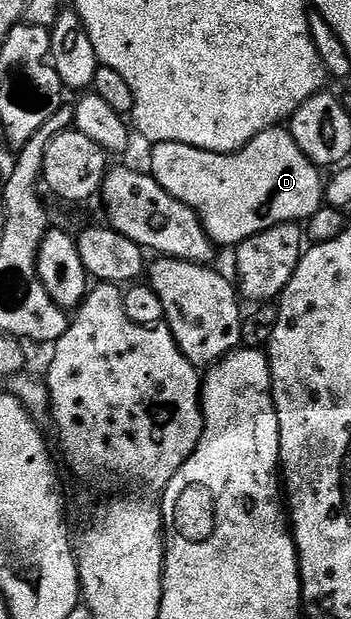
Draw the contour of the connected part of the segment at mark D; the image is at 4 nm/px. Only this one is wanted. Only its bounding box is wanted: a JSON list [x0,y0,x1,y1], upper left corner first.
[150,126,325,246]

